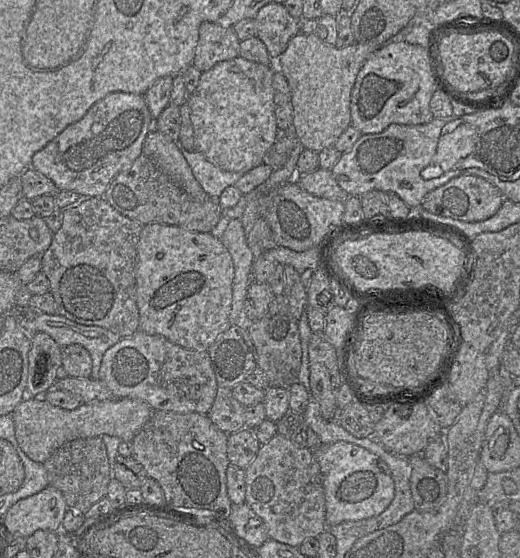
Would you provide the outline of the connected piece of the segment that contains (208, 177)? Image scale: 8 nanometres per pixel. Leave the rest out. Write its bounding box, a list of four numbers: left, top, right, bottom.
[175,140,243,199]

